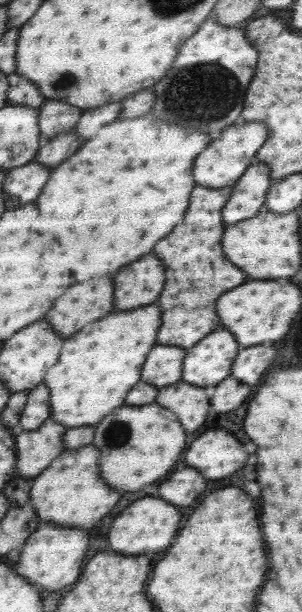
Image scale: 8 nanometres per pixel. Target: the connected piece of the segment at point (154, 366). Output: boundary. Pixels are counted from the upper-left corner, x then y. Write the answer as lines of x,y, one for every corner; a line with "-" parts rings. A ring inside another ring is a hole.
155,345
148,353
140,381
162,388
182,379
182,364
186,350
176,345

